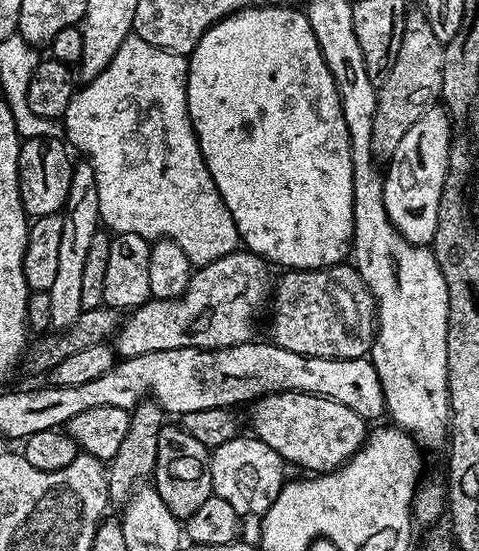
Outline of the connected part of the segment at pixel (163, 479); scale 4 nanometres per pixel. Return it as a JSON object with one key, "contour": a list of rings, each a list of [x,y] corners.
{"contour":[[[164,425],[159,437],[157,448],[157,464],[153,475],[153,485],[156,492],[165,500],[169,512],[173,512],[176,518],[186,520],[197,512],[212,496],[211,489],[211,455],[212,451],[205,444],[193,440],[189,432],[185,432],[182,425]]]}

